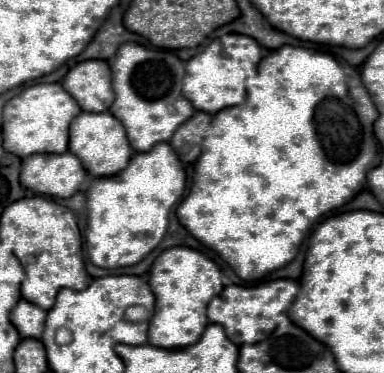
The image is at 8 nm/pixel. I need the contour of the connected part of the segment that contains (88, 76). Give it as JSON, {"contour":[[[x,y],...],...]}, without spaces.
{"contour":[[[89,59],[77,63],[65,75],[63,89],[81,105],[83,111],[107,111],[113,103],[113,87],[107,61]]]}

